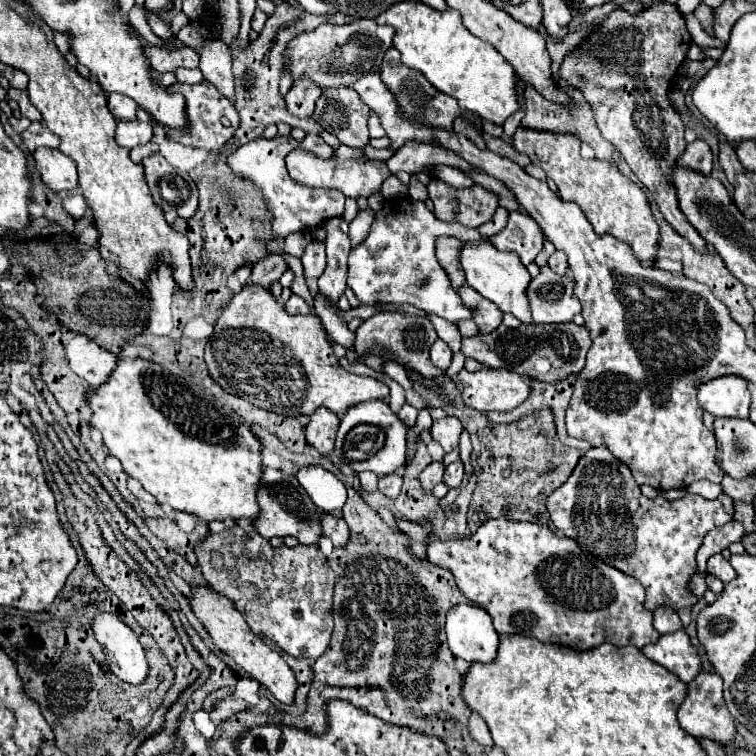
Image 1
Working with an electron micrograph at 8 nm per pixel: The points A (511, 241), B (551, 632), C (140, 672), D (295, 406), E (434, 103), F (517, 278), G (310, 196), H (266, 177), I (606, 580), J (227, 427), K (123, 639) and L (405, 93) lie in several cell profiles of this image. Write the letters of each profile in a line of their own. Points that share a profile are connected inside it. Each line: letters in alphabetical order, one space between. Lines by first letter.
A
B I
C K
D
E L
F
G H
J

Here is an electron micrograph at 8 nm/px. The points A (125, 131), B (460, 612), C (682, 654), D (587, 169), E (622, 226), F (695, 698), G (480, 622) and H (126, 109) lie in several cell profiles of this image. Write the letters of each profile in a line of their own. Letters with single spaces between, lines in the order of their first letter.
A
B G
C
D E
F
H

